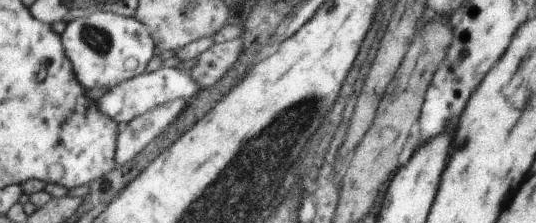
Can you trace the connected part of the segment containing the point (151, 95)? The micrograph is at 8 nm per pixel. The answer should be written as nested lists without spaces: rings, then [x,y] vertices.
[[[161,67],[156,72],[142,73],[137,77],[124,81],[115,89],[110,89],[98,99],[98,108],[114,118],[119,125],[129,123],[134,117],[143,115],[157,106],[165,105],[170,101],[182,99],[190,101],[201,93],[200,86],[190,76],[189,71],[180,71],[178,68]]]

